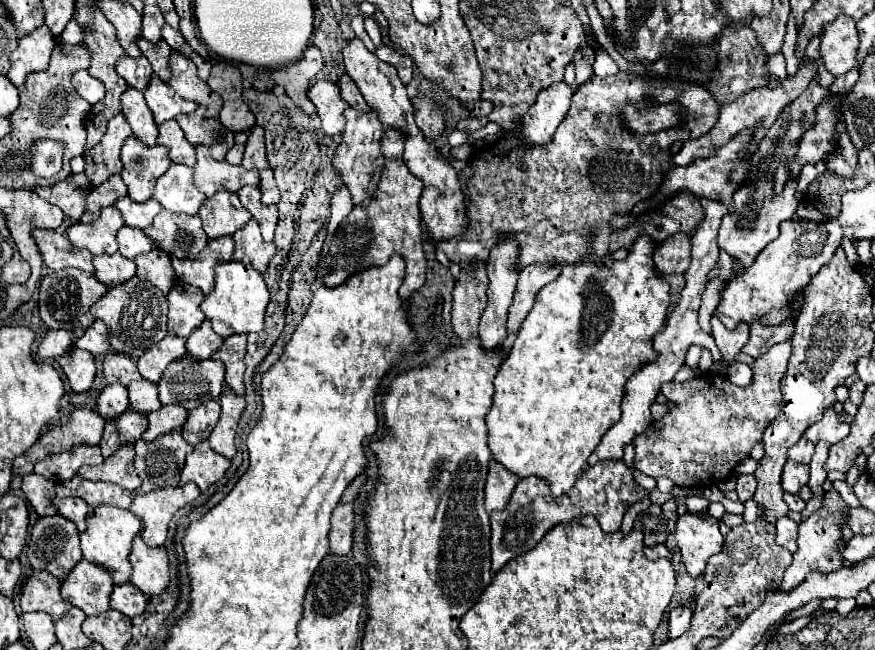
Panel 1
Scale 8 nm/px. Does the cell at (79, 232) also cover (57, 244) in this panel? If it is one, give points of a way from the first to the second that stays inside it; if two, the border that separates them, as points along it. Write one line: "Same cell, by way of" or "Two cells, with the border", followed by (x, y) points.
Two cells, with the border (65, 234), (68, 238), (68, 241), (70, 241), (70, 243), (74, 245), (74, 247), (78, 247), (78, 249), (87, 249), (93, 256)

